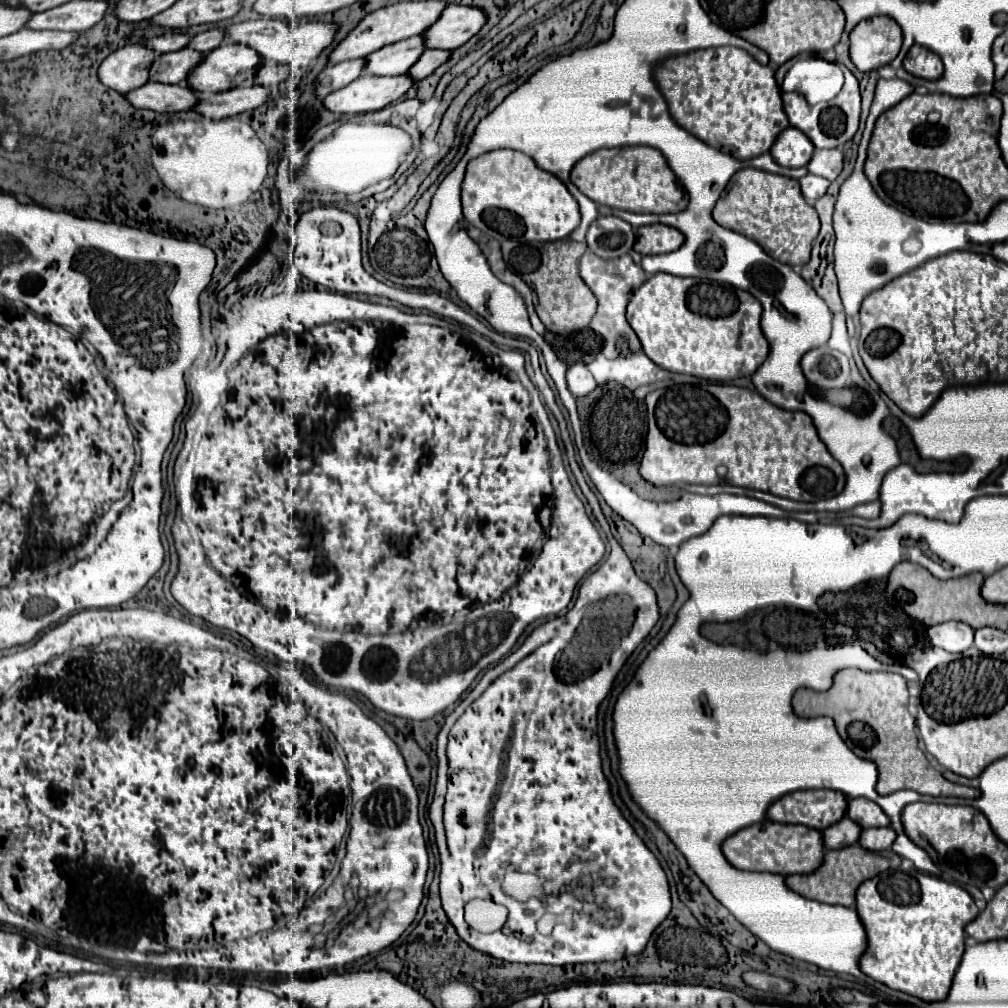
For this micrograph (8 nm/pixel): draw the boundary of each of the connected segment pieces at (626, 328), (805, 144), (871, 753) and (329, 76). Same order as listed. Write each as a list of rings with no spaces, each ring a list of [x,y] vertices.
[[[586,252],[582,258],[580,258],[580,276],[582,280],[588,284],[588,288],[594,292],[594,296],[598,298],[598,312],[594,314],[592,322],[590,322],[590,328],[600,334],[604,338],[604,348],[602,348],[602,354],[606,358],[616,358],[620,356],[618,354],[618,348],[616,348],[616,342],[618,338],[628,338],[628,344],[630,348],[636,352],[636,348],[642,348],[640,346],[640,340],[638,336],[634,334],[634,330],[630,328],[630,324],[626,322],[626,304],[632,296],[632,290],[636,290],[644,280],[646,280],[646,274],[644,270],[634,264],[634,260],[626,254],[626,256],[620,256],[620,258],[614,258],[614,260],[604,260],[592,252]]]
[[[786,128],[784,132],[780,132],[780,136],[776,138],[770,154],[772,158],[780,164],[780,166],[788,166],[788,168],[802,168],[808,164],[810,156],[812,156],[814,148],[812,142],[808,140],[808,136],[804,136],[804,132],[800,132],[798,128]]]
[[[842,668],[834,676],[834,684],[826,692],[814,692],[800,688],[792,698],[794,714],[800,718],[832,716],[842,740],[848,748],[878,766],[878,794],[892,794],[896,790],[914,790],[928,796],[962,796],[976,798],[980,792],[976,788],[958,786],[934,770],[924,752],[918,748],[918,738],[914,734],[914,718],[908,712],[908,688],[900,674],[892,672],[864,672],[858,668]]]
[[[364,58],[340,62],[336,66],[326,66],[316,76],[316,96],[326,98],[330,92],[344,88],[346,84],[356,80],[362,74],[362,70],[364,70]]]

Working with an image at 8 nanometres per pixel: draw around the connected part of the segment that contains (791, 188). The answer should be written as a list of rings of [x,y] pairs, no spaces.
[[[742,168],[732,176],[726,192],[716,202],[712,216],[724,228],[756,240],[768,256],[788,266],[804,266],[810,260],[812,240],[820,230],[818,214],[804,200],[798,180],[756,168]]]

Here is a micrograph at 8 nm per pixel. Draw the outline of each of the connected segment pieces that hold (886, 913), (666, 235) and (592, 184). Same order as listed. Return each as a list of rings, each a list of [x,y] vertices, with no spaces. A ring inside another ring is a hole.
[[[916,868],[908,872],[884,870],[860,884],[856,890],[856,912],[868,938],[868,946],[860,956],[860,970],[866,976],[926,1002],[944,1000],[948,996],[954,972],[964,954],[964,926],[978,916],[978,908],[964,888],[922,874]]]
[[[650,224],[650,226],[636,228],[634,250],[640,252],[642,256],[666,254],[666,252],[678,250],[682,242],[684,242],[684,236],[676,228],[666,224]]]
[[[626,146],[614,150],[596,150],[584,156],[572,168],[572,182],[582,194],[596,204],[606,204],[630,212],[680,212],[688,206],[688,194],[676,174],[670,170],[666,158],[650,146]]]

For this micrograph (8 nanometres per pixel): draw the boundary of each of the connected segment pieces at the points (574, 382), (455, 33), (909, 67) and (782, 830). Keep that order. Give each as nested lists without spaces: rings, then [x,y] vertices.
[[[574,364],[568,368],[568,388],[570,392],[580,398],[580,396],[586,396],[590,390],[596,388],[596,380],[594,376],[590,374],[590,370],[584,366],[584,364]]]
[[[450,4],[440,18],[424,30],[424,48],[456,50],[486,24],[486,14],[472,6]]]
[[[912,46],[908,56],[904,58],[904,70],[910,72],[912,76],[926,78],[926,80],[936,80],[942,76],[944,66],[938,54],[924,46]]]
[[[758,822],[754,826],[742,828],[736,834],[728,836],[722,844],[726,860],[740,870],[756,872],[774,872],[774,874],[810,874],[814,872],[824,858],[822,834],[814,828],[804,828],[798,824],[778,824],[778,822]]]

